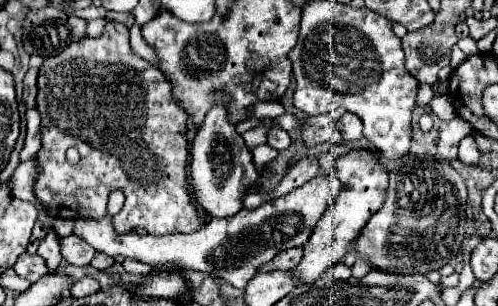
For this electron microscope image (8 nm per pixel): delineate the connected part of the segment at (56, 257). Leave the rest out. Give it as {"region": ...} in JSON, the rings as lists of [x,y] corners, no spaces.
{"region":[[[54,230],[48,232],[48,236],[44,238],[44,242],[40,242],[38,254],[46,260],[48,266],[48,274],[58,272],[60,264],[62,264],[62,254],[60,254],[60,244],[58,244],[58,236]]]}

